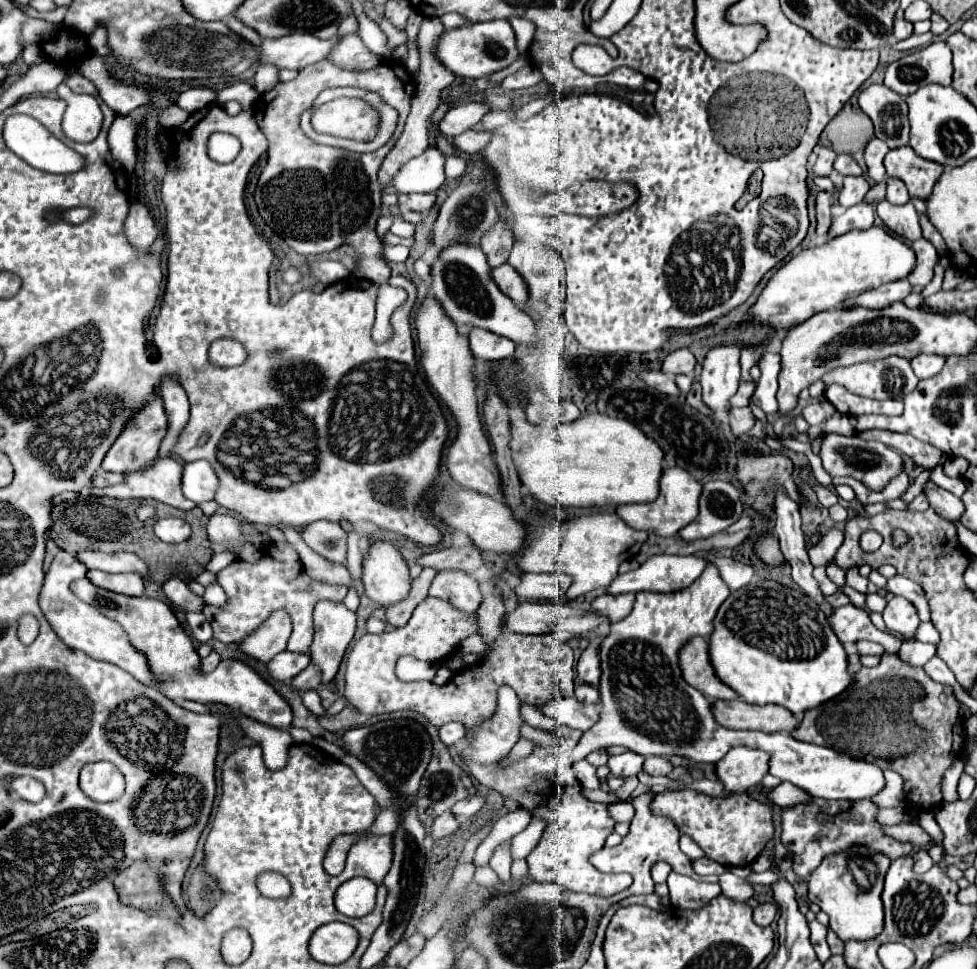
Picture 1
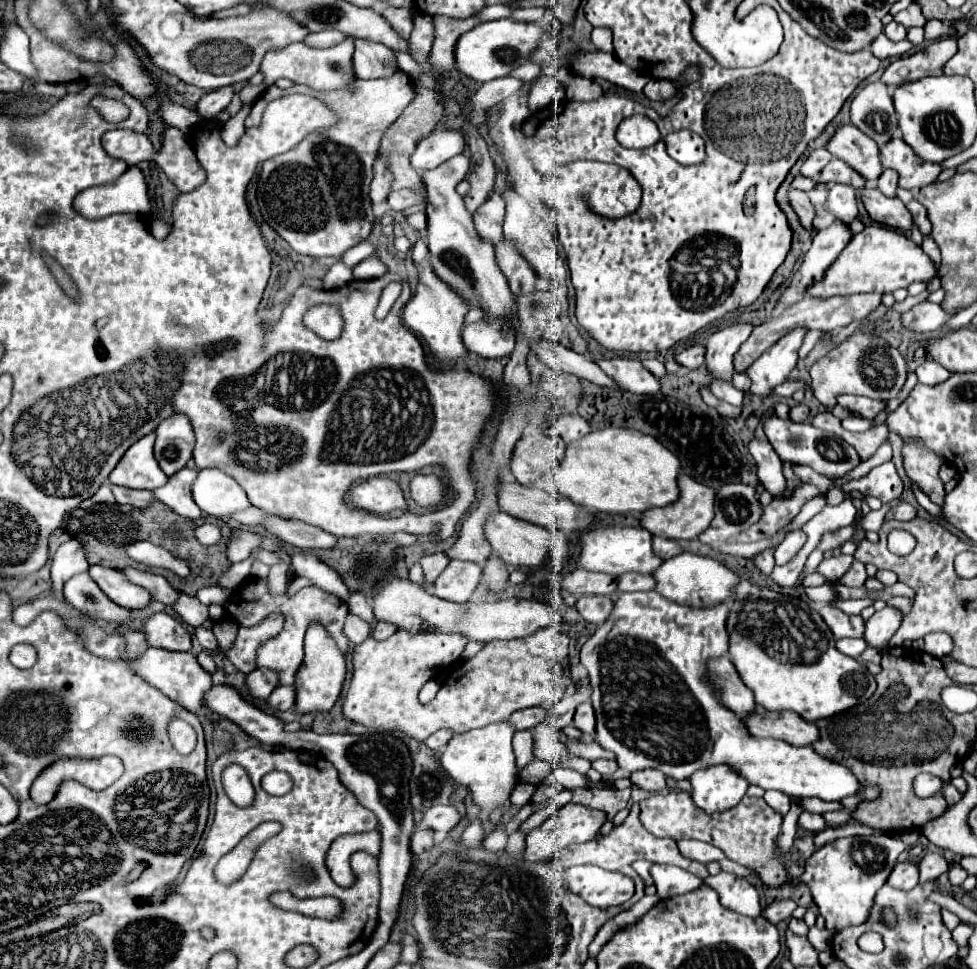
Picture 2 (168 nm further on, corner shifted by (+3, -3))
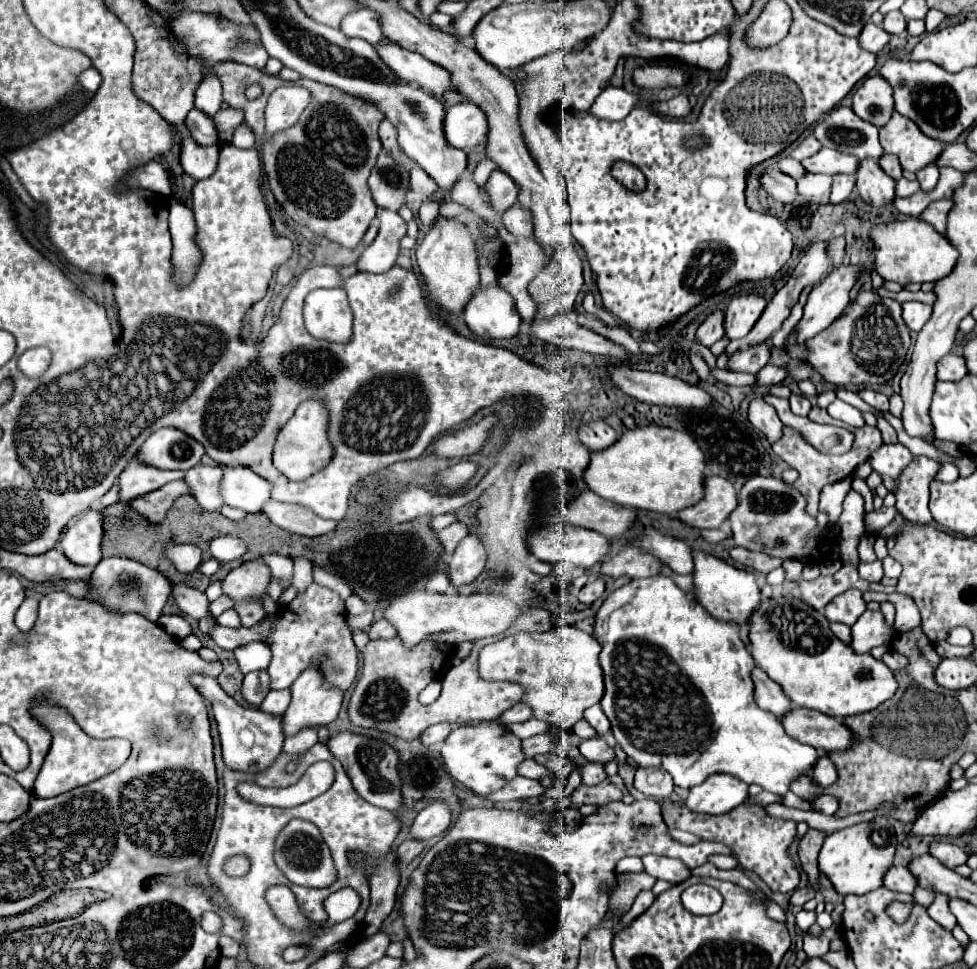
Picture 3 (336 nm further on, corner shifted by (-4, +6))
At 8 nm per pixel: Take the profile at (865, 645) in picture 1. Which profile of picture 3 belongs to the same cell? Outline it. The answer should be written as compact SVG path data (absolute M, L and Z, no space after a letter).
M830 623L830 629L832 629L832 633L834 633L840 641L844 641L846 645L850 645L850 641L852 641L852 631L850 631L850 627L848 627L848 625Z

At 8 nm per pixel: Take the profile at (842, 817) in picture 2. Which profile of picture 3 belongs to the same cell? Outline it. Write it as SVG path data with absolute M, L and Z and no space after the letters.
M791 791L783 796L781 804L789 807L799 808L805 811L814 810L810 802L804 801L801 798L795 796L795 794Z

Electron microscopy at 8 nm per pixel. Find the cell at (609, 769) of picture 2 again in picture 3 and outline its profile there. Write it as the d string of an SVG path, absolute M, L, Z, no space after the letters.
M598 737L588 739L588 741L582 741L582 743L578 745L578 749L580 749L580 753L582 753L588 761L608 763L608 761L614 761L614 759L616 759L612 747L610 747L606 741L598 739Z

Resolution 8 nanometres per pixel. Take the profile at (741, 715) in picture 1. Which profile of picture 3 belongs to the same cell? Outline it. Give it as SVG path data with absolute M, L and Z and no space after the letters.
M790 709L780 721L792 739L814 745L818 751L846 749L856 741L842 721L812 709Z

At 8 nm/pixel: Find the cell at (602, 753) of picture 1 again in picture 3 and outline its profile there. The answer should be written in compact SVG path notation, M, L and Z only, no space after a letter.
M526 759L524 761L524 765L520 767L520 775L524 775L524 777L530 777L530 779L542 779L542 777L554 777L554 773L548 769L544 769L544 767L540 767L534 759Z

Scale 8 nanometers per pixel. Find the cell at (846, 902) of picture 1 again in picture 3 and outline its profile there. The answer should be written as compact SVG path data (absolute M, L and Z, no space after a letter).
M874 817L868 823L852 825L830 833L818 855L818 869L824 873L840 895L864 895L882 887L882 877L894 865L896 855L896 831L888 817Z

